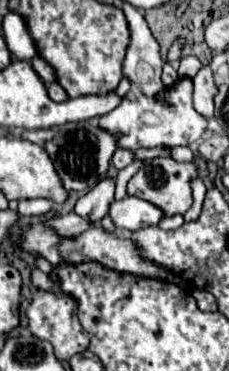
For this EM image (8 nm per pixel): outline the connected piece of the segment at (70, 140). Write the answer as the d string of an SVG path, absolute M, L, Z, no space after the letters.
M87 119L81 123L69 123L57 129L57 135L45 145L51 155L55 169L69 191L89 191L99 179L105 177L111 157L115 153L115 137L97 127L97 119Z

